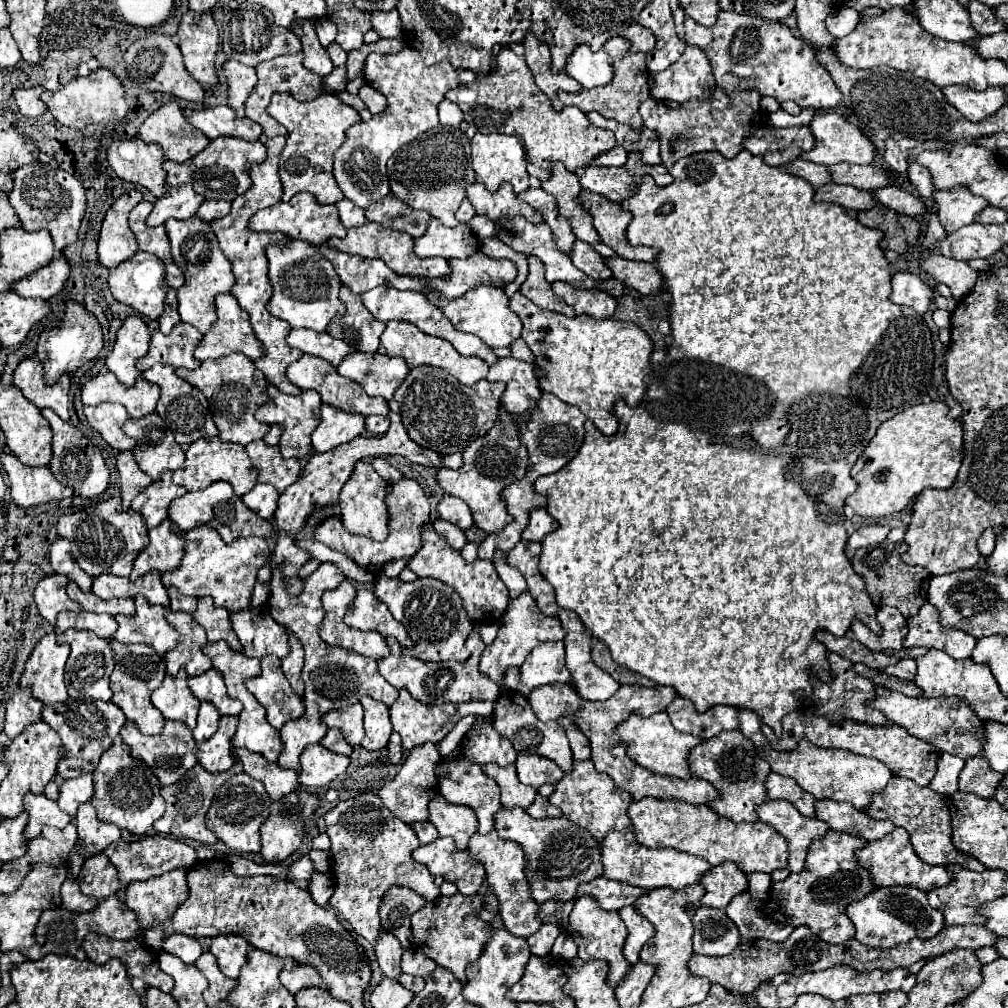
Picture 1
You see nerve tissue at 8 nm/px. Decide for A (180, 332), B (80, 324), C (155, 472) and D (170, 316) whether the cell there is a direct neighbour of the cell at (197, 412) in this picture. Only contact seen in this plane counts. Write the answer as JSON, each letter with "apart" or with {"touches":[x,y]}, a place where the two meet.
{"A":{"touches":[159,363]},"B":"apart","C":{"touches":[170,428]},"D":"apart"}

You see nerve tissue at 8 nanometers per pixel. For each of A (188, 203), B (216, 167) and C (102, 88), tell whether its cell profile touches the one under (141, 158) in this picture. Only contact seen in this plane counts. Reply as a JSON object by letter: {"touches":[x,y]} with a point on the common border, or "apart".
{"A":{"touches":[164,195]},"B":{"touches":[165,173]},"C":"apart"}

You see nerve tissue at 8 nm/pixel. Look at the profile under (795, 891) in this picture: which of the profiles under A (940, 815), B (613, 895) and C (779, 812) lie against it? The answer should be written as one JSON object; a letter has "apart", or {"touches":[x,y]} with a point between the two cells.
{"A":"apart","B":"apart","C":{"touches":[807,852]}}

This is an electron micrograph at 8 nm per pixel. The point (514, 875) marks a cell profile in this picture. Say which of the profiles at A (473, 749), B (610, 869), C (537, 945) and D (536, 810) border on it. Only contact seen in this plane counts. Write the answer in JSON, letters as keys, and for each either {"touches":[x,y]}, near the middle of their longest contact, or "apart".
{"A":{"touches":[486,833]},"B":"apart","C":{"touches":[535,932]},"D":"apart"}

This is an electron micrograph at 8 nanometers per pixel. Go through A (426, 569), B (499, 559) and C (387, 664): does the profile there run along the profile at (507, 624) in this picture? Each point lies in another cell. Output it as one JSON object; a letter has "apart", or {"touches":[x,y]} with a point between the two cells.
{"A":{"touches":[503,612]},"B":{"touches":[518,596]},"C":{"touches":[483,672]}}

